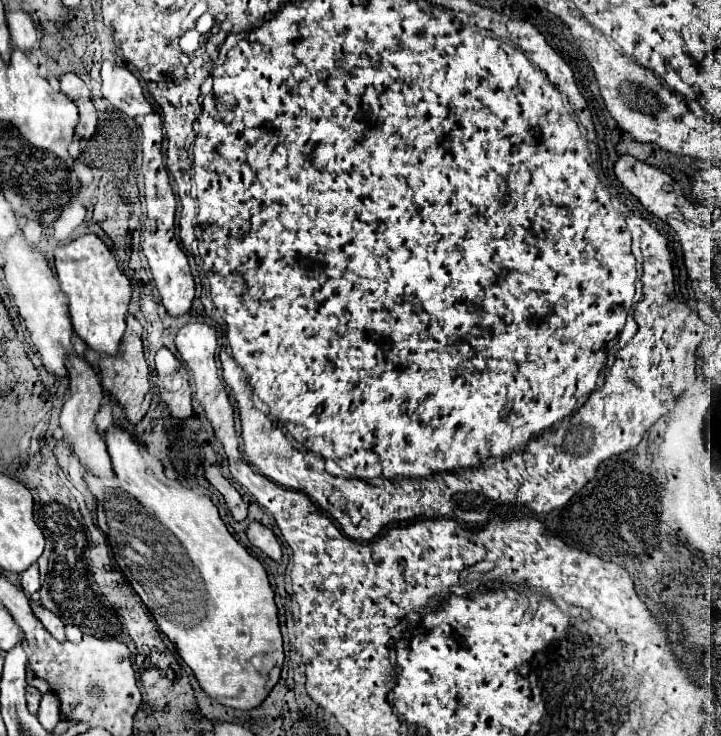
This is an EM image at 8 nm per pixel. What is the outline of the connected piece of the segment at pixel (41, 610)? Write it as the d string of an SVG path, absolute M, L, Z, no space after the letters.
M33 605L33 613L35 617L43 623L43 627L57 639L57 641L65 641L65 631L63 631L63 623L57 615L53 615L51 611L47 611L45 607L39 607L39 605Z

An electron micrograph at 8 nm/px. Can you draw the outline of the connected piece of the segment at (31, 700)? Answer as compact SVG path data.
M27 687L27 707L33 715L37 715L39 709L39 701L41 701L41 691L35 687Z

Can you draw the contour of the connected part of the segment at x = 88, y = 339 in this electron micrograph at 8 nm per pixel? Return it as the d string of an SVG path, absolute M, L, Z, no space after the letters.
M93 233L61 245L53 253L55 271L63 293L69 299L69 315L75 333L95 351L113 355L125 333L125 315L131 299L131 283L119 269L109 247Z

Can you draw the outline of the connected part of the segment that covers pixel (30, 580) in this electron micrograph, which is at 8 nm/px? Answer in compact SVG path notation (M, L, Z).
M37 565L29 567L23 575L21 575L21 587L27 595L33 595L39 591L39 571L37 571Z

